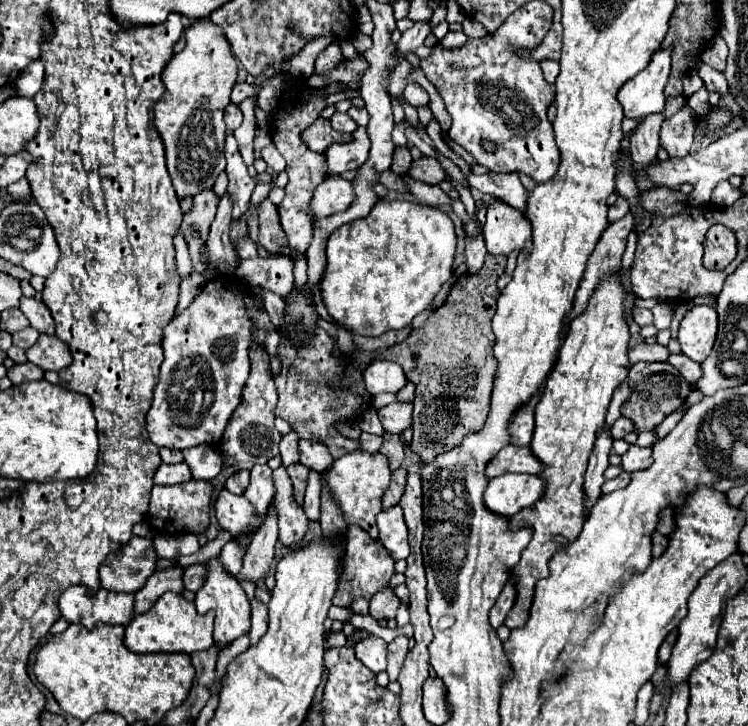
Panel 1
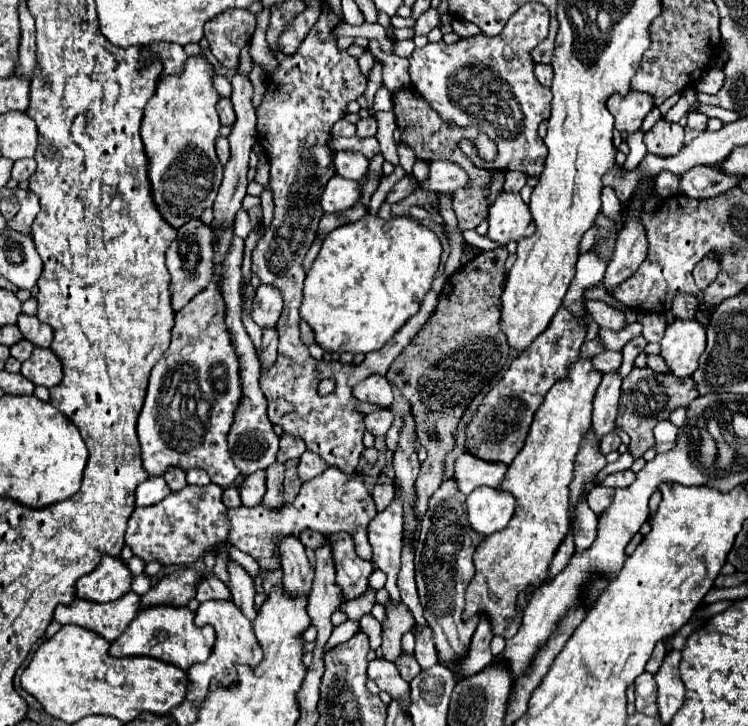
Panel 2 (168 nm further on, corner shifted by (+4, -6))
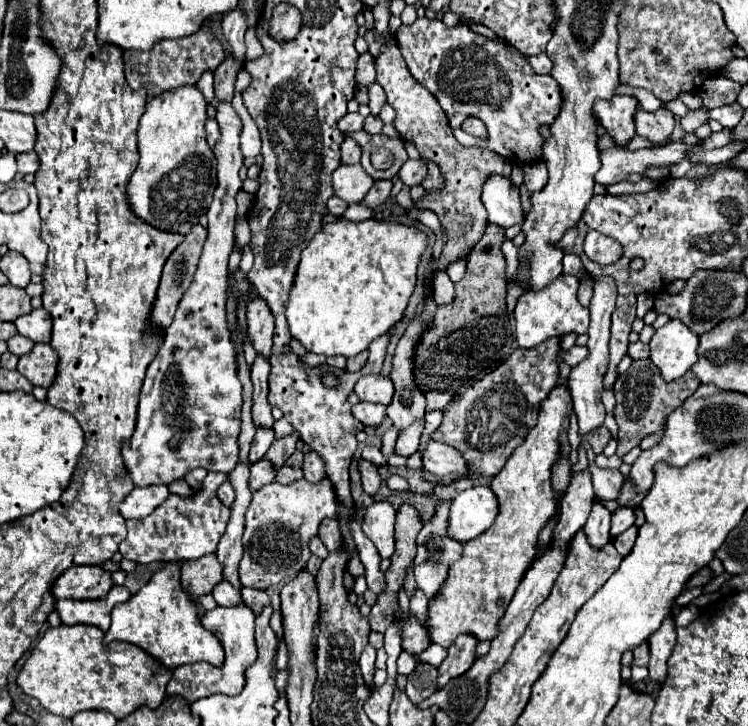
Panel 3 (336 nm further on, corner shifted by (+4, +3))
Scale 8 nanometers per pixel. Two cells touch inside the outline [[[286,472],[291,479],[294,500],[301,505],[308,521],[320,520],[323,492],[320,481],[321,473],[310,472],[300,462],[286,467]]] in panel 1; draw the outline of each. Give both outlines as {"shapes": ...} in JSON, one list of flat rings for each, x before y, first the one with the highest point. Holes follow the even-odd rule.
{"shapes":[[[300,462,286,467,286,472,291,479,294,500,302,506,311,472,307,470,307,467,302,466]],[[311,472,309,474,308,485,302,502,302,510,308,521,318,521,321,516,321,494,322,484,320,481,321,473]]]}

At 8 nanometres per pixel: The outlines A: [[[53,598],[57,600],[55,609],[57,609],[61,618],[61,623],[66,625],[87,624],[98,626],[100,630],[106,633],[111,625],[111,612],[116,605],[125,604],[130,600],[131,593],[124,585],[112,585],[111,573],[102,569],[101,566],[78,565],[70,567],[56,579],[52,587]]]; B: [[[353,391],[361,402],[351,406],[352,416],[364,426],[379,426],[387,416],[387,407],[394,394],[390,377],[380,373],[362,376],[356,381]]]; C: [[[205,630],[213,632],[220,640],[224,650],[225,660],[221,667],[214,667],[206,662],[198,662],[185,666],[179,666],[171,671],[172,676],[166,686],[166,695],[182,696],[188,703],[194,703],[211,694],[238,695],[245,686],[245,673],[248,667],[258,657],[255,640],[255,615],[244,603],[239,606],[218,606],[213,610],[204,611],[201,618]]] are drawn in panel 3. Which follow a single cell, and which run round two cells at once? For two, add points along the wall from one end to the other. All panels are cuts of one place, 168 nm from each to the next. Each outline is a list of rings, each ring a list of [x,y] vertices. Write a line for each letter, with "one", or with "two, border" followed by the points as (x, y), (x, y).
A: two, border (112, 585), (107, 594), (102, 597), (95, 599), (65, 598), (57, 601)
B: two, border (361, 401), (372, 401), (387, 406)
C: one

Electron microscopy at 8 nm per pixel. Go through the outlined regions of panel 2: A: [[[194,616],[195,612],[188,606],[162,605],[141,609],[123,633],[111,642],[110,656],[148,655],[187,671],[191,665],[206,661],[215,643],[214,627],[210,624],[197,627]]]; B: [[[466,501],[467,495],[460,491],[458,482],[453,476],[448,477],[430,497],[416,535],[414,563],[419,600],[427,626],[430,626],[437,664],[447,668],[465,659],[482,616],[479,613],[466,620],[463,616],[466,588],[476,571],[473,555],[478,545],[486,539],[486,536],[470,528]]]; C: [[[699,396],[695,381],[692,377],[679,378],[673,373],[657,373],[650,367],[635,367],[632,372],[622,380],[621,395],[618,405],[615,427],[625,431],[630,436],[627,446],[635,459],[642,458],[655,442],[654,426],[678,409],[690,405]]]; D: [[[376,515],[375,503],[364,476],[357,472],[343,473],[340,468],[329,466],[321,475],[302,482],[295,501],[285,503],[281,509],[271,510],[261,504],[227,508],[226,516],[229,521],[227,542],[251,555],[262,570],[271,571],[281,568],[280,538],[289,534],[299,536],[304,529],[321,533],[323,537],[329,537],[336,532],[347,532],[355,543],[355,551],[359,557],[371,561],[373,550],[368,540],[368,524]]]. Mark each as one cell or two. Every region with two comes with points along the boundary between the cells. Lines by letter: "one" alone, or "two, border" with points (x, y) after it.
A: one
B: one
C: one
D: one

